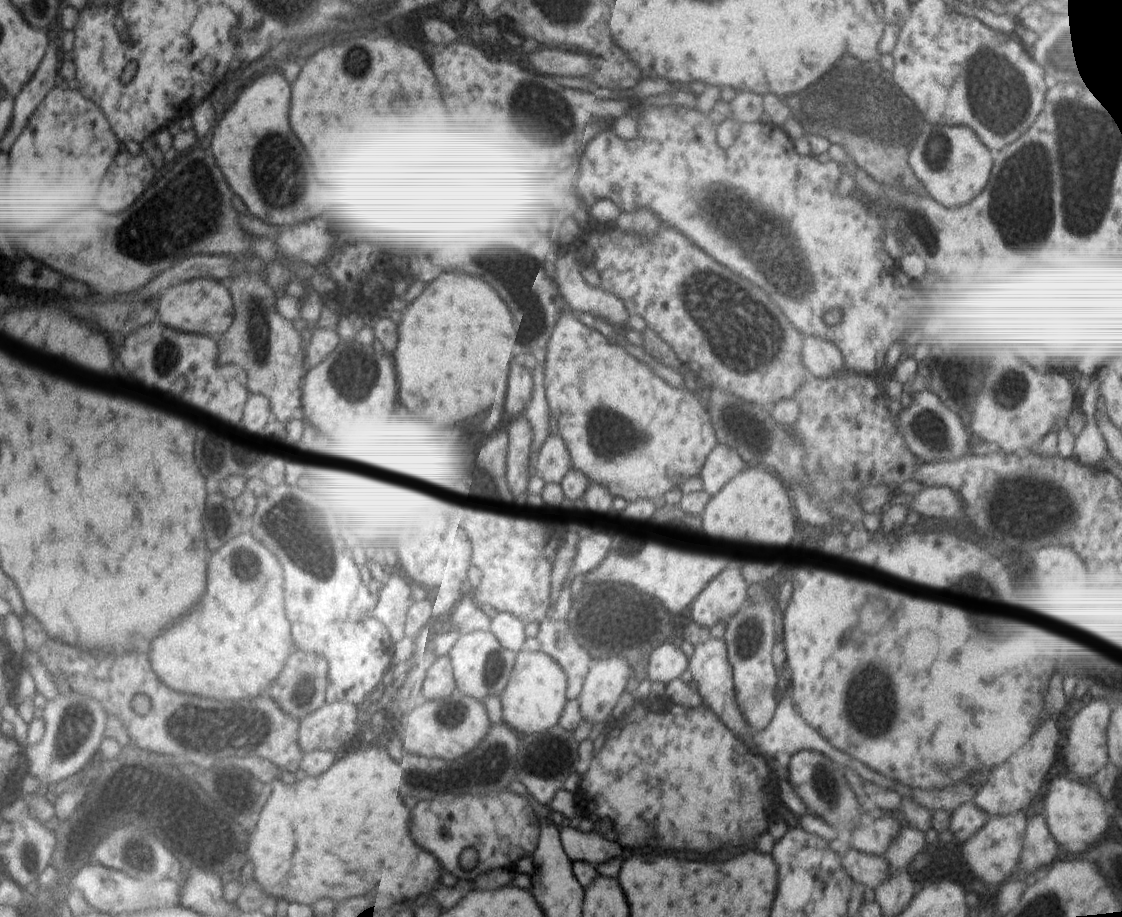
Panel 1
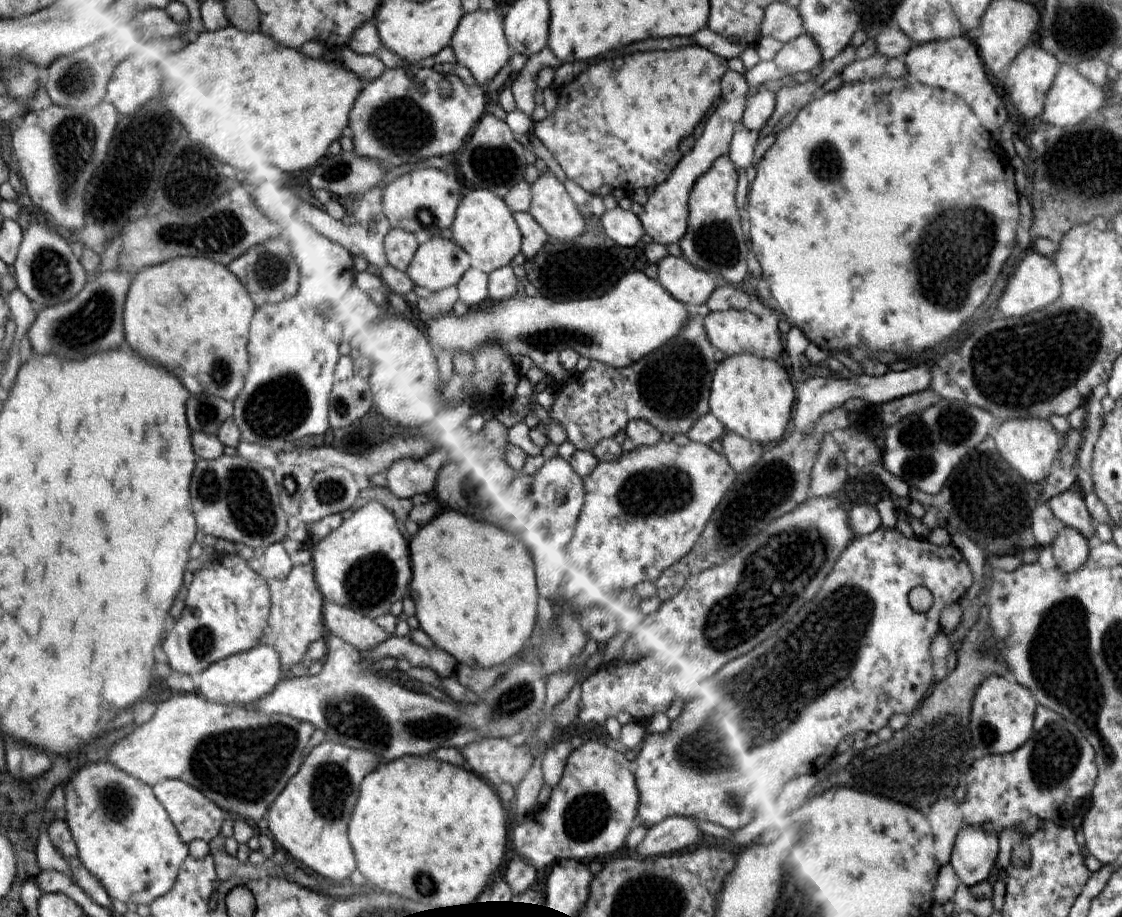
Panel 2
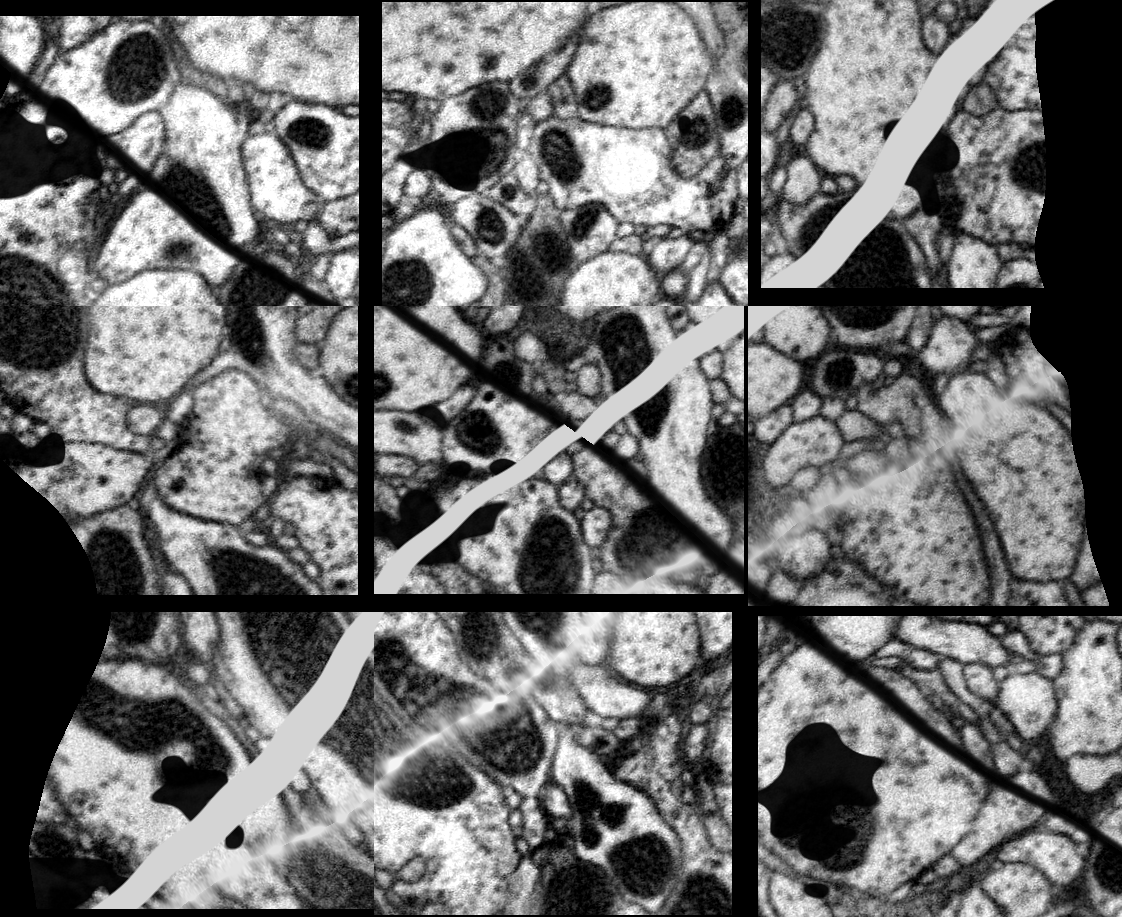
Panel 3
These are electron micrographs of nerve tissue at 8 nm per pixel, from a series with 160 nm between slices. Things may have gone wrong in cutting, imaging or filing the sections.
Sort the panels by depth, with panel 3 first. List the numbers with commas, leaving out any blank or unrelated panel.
3, 2, 1

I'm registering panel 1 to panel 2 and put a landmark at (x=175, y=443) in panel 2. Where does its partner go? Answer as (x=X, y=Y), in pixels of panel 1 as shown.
(x=186, y=500)

